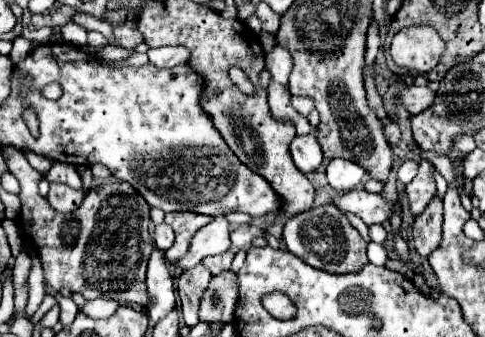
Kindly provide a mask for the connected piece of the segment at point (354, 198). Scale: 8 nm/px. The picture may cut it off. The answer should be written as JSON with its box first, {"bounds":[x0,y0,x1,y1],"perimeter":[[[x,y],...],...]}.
{"bounds":[333,189,395,225],"perimeter":[[[365,189],[347,191],[341,197],[333,199],[333,205],[341,213],[357,215],[365,225],[381,225],[391,217],[391,211],[395,209],[395,203],[387,203],[381,195],[369,193]]]}

